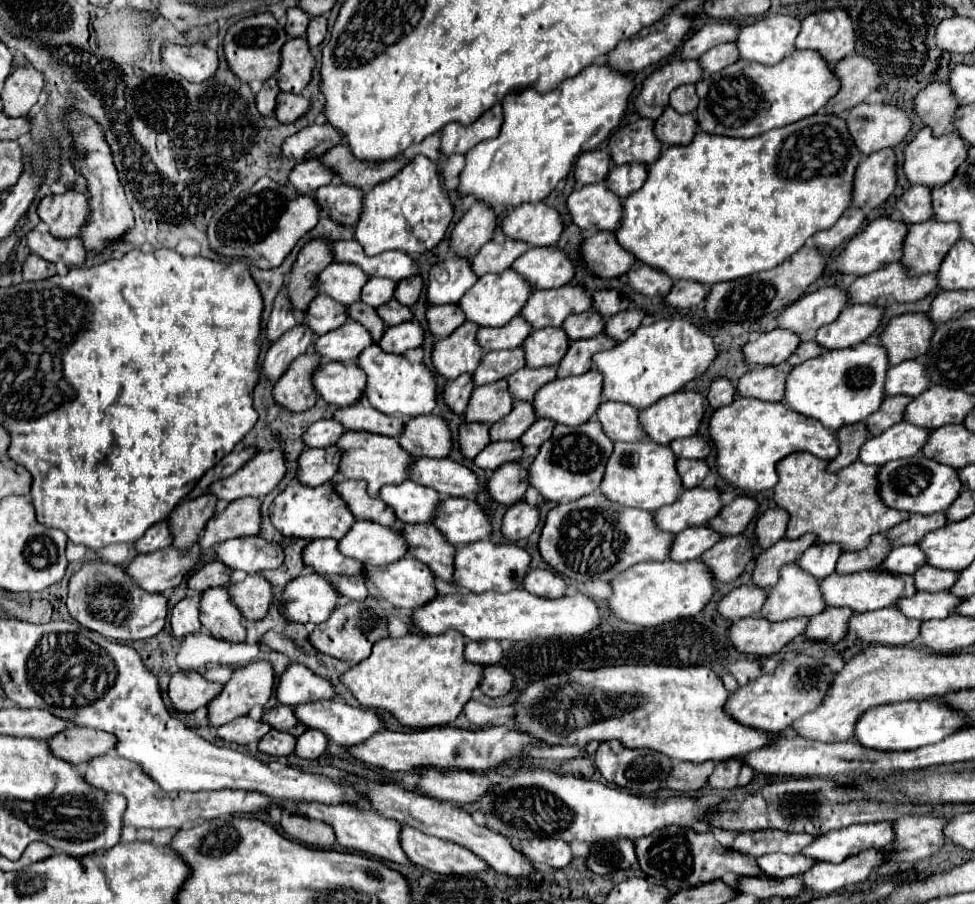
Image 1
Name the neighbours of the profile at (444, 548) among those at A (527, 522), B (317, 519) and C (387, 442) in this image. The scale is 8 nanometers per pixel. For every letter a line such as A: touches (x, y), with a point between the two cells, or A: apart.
A: apart
B: apart
C: apart

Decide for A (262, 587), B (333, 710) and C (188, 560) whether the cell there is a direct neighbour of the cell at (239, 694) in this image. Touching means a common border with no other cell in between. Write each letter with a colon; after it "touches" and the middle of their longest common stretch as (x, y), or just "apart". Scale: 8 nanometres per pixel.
A: apart
B: apart
C: apart

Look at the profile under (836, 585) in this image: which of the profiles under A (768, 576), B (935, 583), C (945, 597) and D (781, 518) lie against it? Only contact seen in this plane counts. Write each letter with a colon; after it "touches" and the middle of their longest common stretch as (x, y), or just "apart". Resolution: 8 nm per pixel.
A: apart
B: touches (914, 583)
C: touches (906, 597)
D: apart

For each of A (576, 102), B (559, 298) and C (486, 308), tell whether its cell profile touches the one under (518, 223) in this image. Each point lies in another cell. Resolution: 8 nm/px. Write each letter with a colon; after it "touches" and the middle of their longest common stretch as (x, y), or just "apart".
A: touches (525, 202)
B: apart
C: apart

